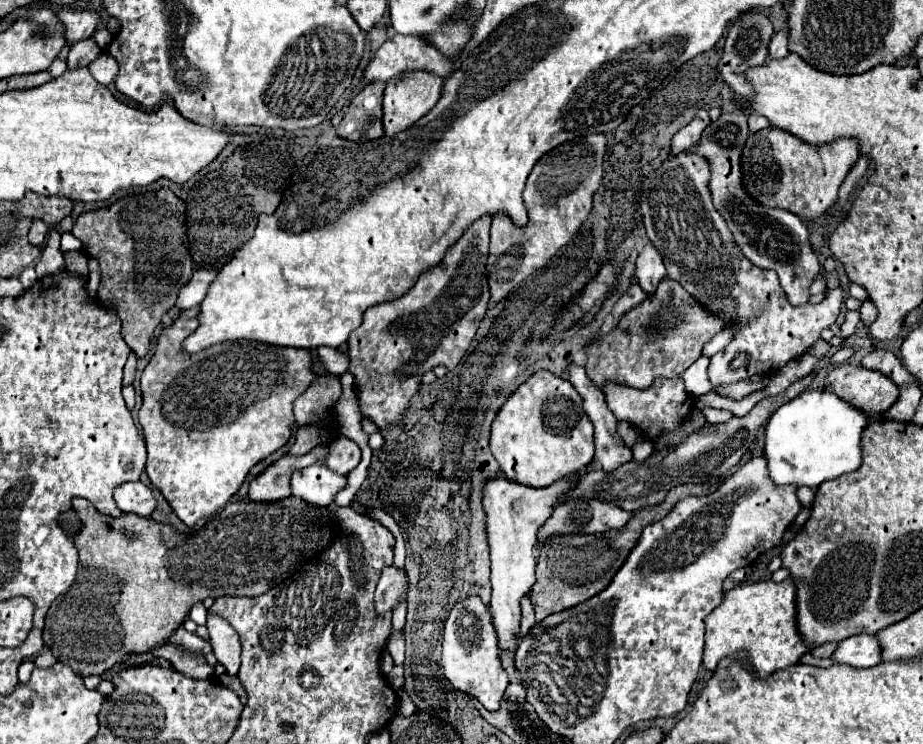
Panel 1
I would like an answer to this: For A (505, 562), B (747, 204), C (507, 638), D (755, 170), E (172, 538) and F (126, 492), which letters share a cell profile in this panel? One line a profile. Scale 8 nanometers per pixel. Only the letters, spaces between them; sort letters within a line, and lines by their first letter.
A C
B
D
E
F

